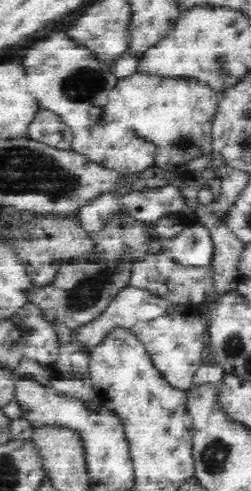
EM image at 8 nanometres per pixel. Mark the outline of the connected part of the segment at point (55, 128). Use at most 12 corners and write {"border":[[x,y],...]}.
{"border":[[37,109],[27,138],[67,151],[71,129],[55,111]]}

